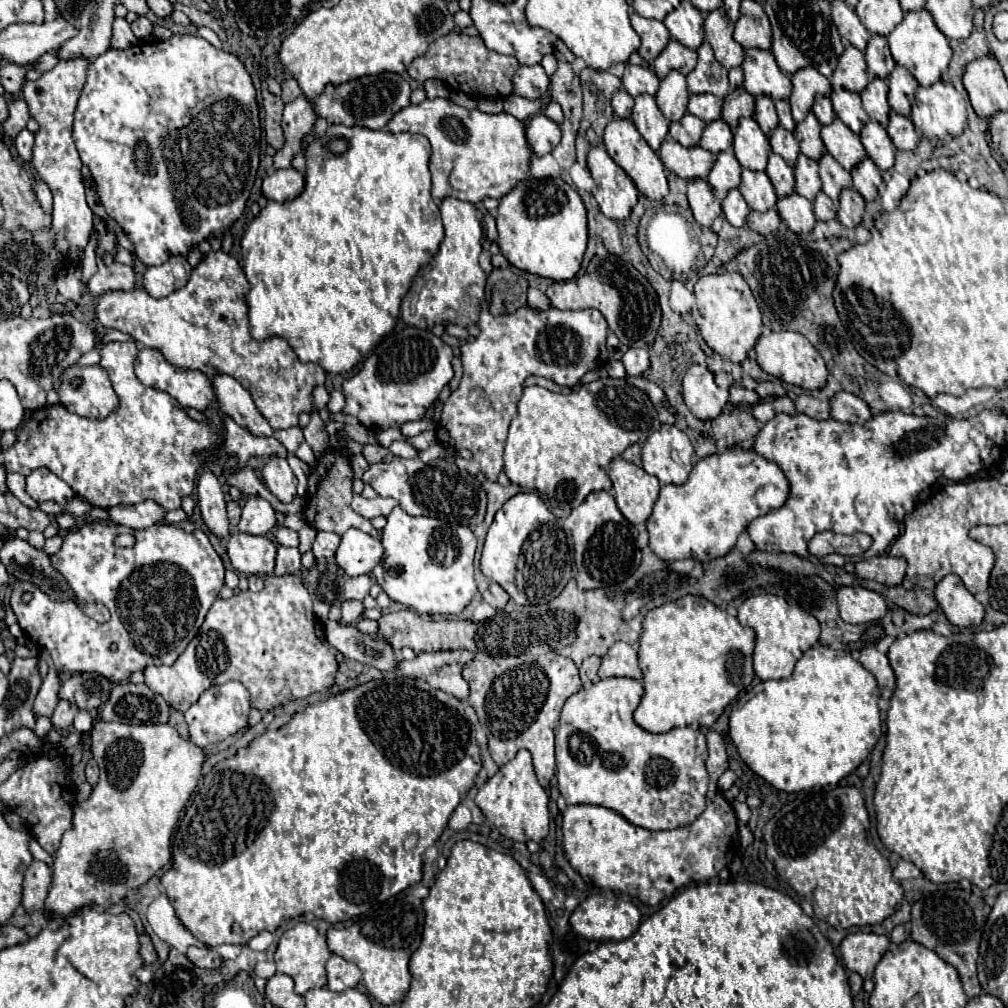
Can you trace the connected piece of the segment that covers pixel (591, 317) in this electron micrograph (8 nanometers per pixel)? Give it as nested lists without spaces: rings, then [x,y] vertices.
[[[529,306],[519,308],[515,314],[505,316],[493,316],[487,310],[481,312],[479,318],[479,336],[461,346],[461,362],[463,362],[463,378],[457,390],[451,392],[451,396],[443,402],[441,418],[437,422],[437,440],[447,442],[455,450],[467,448],[473,454],[473,460],[479,462],[481,472],[487,476],[487,480],[495,482],[497,476],[503,470],[503,448],[507,440],[507,430],[511,420],[517,414],[517,404],[521,400],[523,382],[529,376],[543,376],[549,378],[561,386],[575,386],[585,372],[595,370],[603,366],[609,358],[605,338],[607,338],[607,320],[603,314],[595,308],[587,310],[533,310]]]

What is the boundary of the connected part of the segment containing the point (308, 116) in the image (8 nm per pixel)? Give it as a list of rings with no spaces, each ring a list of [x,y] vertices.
[[[303,94],[297,96],[293,102],[285,104],[283,112],[283,132],[285,132],[285,146],[275,154],[275,168],[289,168],[295,154],[303,150],[303,136],[307,136],[313,130],[313,124],[317,120],[313,102],[307,100]]]

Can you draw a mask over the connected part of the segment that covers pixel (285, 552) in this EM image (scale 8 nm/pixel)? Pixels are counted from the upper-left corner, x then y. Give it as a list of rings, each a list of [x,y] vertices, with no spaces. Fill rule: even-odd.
[[[279,546],[275,560],[275,576],[297,574],[297,572],[301,572],[301,552],[297,548]]]

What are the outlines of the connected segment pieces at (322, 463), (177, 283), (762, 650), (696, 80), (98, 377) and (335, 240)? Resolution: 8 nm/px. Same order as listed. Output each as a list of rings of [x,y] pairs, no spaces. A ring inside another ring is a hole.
[[[349,440],[349,446],[343,452],[325,452],[319,458],[319,464],[315,468],[315,474],[321,476],[319,480],[319,490],[313,498],[313,474],[309,474],[309,492],[307,492],[307,504],[305,504],[305,520],[315,528],[315,530],[329,530],[335,534],[345,534],[349,528],[359,528],[367,534],[371,534],[373,538],[379,538],[381,532],[373,528],[373,524],[367,518],[359,518],[353,510],[351,510],[351,486],[353,486],[353,468],[351,468],[351,456],[353,454],[361,454],[361,444]]]
[[[171,256],[161,266],[151,266],[143,274],[143,286],[153,298],[165,298],[171,292],[183,288],[189,280],[191,266],[186,258]]]
[[[775,594],[749,596],[739,606],[739,622],[753,628],[757,634],[753,652],[753,668],[761,680],[789,678],[797,660],[819,640],[819,622],[799,606],[791,606],[785,598]]]
[[[705,40],[701,48],[697,50],[699,62],[695,70],[687,76],[689,92],[691,94],[715,94],[719,98],[725,98],[729,94],[729,80],[727,80],[727,68],[723,68],[711,50],[711,44]]]
[[[99,364],[67,368],[63,372],[59,400],[69,412],[91,420],[103,420],[119,406],[109,376]]]
[[[329,124],[325,136],[317,136],[305,148],[307,172],[305,172],[305,188],[303,192],[287,200],[283,204],[269,202],[261,214],[249,224],[247,232],[241,240],[241,254],[243,254],[243,270],[251,284],[251,292],[247,294],[249,304],[249,320],[251,320],[251,336],[255,340],[265,340],[269,336],[281,336],[289,342],[301,362],[315,362],[323,366],[325,372],[331,374],[345,374],[351,372],[359,360],[383,338],[387,332],[393,330],[399,318],[399,306],[403,296],[409,292],[413,278],[417,276],[419,268],[429,264],[439,250],[443,240],[443,224],[439,206],[431,196],[431,172],[429,172],[429,158],[431,158],[431,144],[421,134],[391,134],[385,130],[371,130],[365,126],[343,126],[343,124]]]

